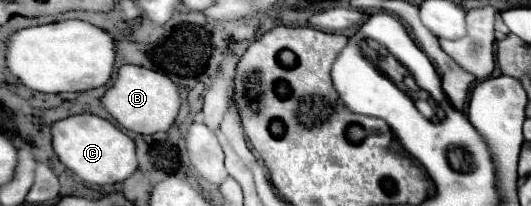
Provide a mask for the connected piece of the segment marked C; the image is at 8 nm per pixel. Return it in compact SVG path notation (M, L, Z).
M77 114L65 120L59 120L51 126L53 134L53 150L59 162L75 172L87 184L115 184L123 182L137 170L135 144L111 122L93 116L93 114Z

